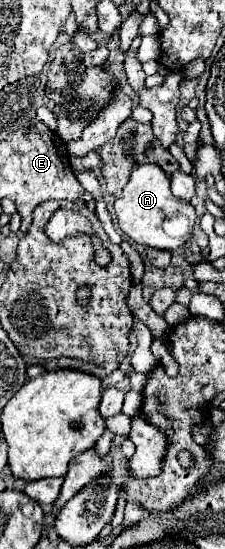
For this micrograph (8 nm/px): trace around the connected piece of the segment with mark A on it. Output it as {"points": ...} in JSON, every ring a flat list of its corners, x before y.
{"points":[[153,163,135,167,129,183,123,187,121,195,115,199,113,209,117,213,121,231,129,235,135,243,141,243,145,247,171,251,171,249,183,247,191,239,191,231,195,223,195,209,189,203,179,201,171,195,169,177,165,175,161,167]]}

